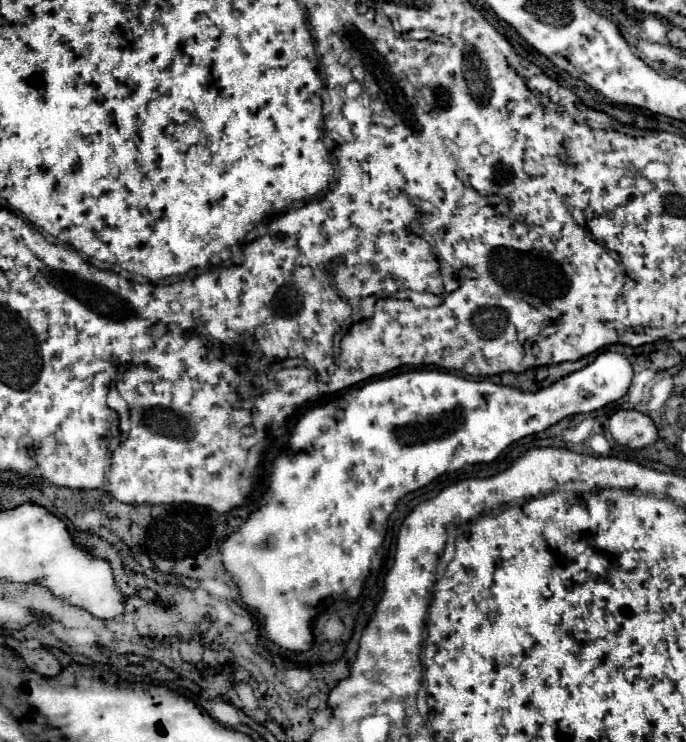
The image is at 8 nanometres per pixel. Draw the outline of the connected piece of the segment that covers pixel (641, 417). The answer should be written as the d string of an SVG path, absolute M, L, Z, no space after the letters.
M618 410L608 422L608 430L618 444L632 450L646 448L658 438L658 428L652 418L636 410Z

